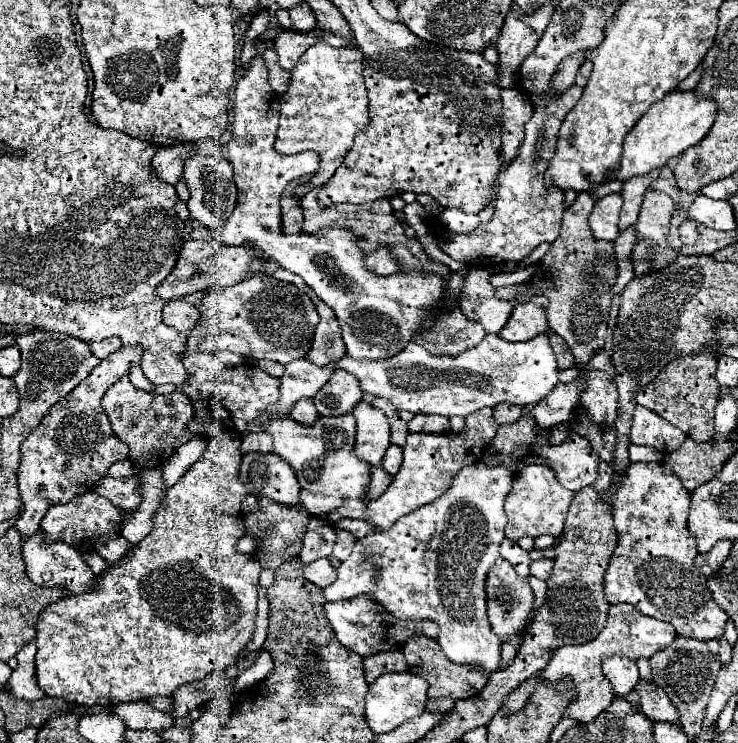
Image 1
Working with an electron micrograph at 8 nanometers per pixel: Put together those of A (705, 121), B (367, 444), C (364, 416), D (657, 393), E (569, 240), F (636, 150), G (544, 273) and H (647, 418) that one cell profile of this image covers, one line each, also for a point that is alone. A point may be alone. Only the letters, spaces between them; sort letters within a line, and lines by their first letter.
A F
B C
D
E G
H

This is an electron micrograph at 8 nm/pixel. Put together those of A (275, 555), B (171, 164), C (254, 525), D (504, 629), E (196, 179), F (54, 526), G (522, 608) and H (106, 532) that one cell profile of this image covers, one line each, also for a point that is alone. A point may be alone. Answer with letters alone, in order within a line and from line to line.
A C
B
D G
E
F H

